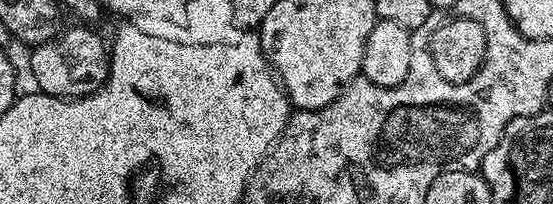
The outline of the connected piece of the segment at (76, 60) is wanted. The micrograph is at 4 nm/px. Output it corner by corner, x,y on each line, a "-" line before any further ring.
74,24
70,30
62,29
56,37
32,47
33,55
29,58
29,70
33,73
33,82
42,94
50,94
53,98
86,98
105,84
109,75
110,47
96,34
96,29
85,24

